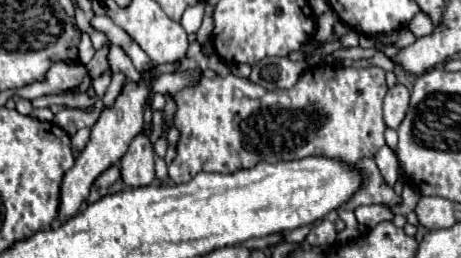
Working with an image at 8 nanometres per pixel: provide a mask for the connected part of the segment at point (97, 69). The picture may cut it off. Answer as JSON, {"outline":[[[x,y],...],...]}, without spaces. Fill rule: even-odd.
{"outline":[[[110,45],[100,47],[100,49],[96,51],[96,55],[92,57],[92,61],[86,65],[90,77],[100,77],[100,75],[104,75],[104,73],[112,73],[112,71],[110,71],[110,65],[108,65],[108,51],[110,51]]]}

